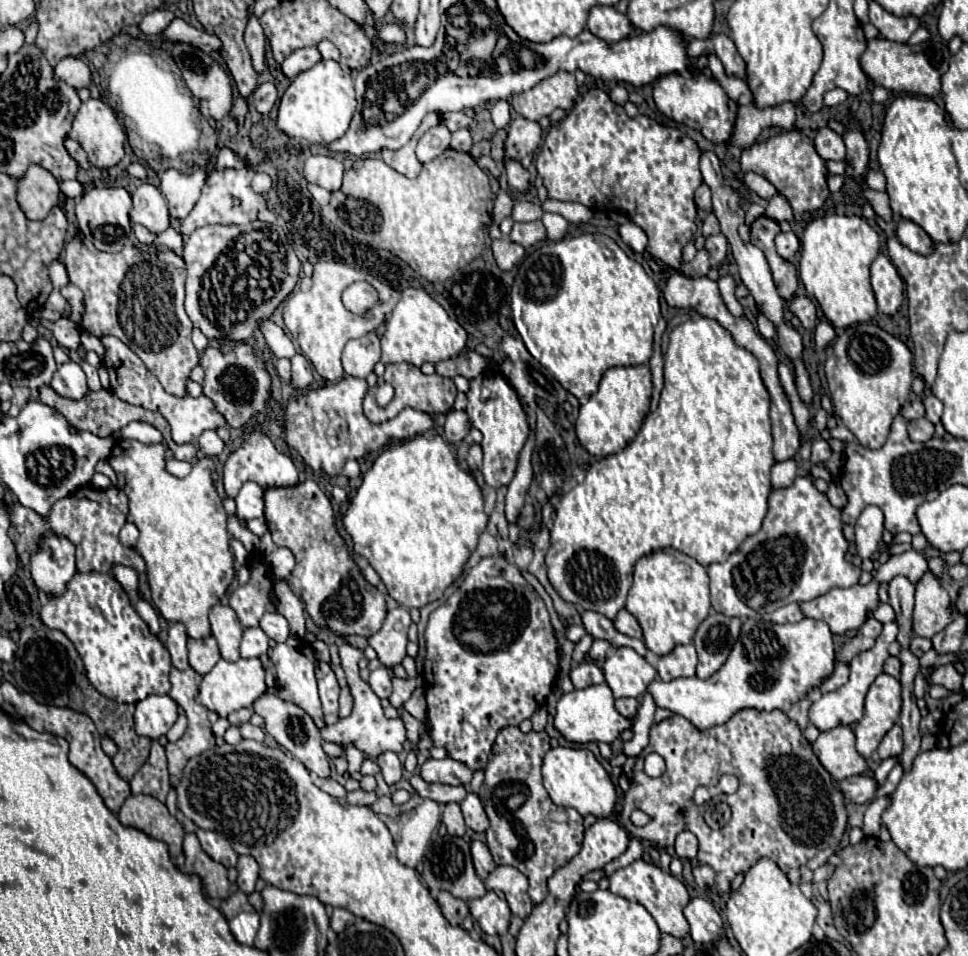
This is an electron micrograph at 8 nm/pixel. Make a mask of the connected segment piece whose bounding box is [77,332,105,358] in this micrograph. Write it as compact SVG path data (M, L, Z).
M83 332L83 334L81 334L81 346L77 348L77 354L79 354L81 358L85 358L87 352L103 354L105 350L103 350L103 346L101 346L101 342L99 342L97 336L93 336L93 334L89 334L89 332Z

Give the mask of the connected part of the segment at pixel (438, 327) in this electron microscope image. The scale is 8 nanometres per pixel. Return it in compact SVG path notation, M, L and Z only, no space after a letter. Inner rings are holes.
M407 288L401 294L395 310L385 320L385 334L381 338L381 362L385 365L397 362L409 362L413 366L421 366L425 362L437 364L461 354L465 344L467 332L457 320L451 320L425 290Z

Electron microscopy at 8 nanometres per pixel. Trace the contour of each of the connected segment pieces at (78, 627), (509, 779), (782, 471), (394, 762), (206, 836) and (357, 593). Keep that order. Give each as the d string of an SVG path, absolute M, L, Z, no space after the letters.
M75 572L61 596L47 596L39 610L41 622L61 630L77 648L89 682L109 700L135 704L149 694L167 694L171 690L171 658L159 638L149 634L147 624L131 606L129 596L119 582L101 572Z
M515 726L503 728L489 754L485 782L479 790L479 798L491 822L485 834L493 860L497 866L507 864L527 876L533 904L545 898L547 878L579 854L585 830L583 816L573 808L555 806L541 784L541 762L549 748L547 732L523 734Z
M789 458L785 462L775 462L773 468L771 468L771 486L773 488L789 486L795 476L797 476L797 462L795 462L795 458Z
M393 752L379 754L379 756L377 756L377 762L379 762L381 774L383 774L383 778L385 778L385 782L387 782L389 786L393 786L395 782L401 780L403 764L401 764L401 760L397 758L397 754L393 754Z
M197 830L195 834L197 834L203 850L213 860L221 862L225 868L231 868L231 866L237 864L237 854L223 834L217 834L217 832L211 832L211 830Z
M305 480L297 486L265 490L265 520L277 546L285 546L295 556L295 570L287 578L291 588L305 602L305 610L321 628L329 628L339 636L359 634L373 636L385 620L387 608L383 594L369 586L359 568L345 550L335 530L335 516L329 498L313 482Z

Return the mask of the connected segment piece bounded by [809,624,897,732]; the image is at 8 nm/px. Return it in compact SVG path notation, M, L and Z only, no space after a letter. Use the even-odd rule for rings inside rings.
M885 624L883 626L883 632L881 636L877 638L875 646L869 648L867 652L861 652L857 654L849 666L851 666L851 676L849 676L849 682L845 686L841 686L839 690L835 692L829 692L829 694L823 694L819 700L815 700L809 708L809 722L813 726L817 726L819 732L825 732L825 730L833 730L837 726L855 726L861 716L863 716L863 700L865 700L865 694L869 690L869 686L873 684L873 680L883 672L883 662L889 658L889 644L897 638L897 624Z

